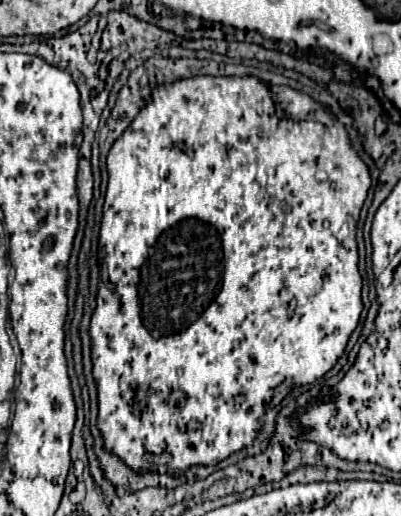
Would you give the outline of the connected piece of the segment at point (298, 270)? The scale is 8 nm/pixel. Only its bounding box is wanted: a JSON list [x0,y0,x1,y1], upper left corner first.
[88,75,372,477]

